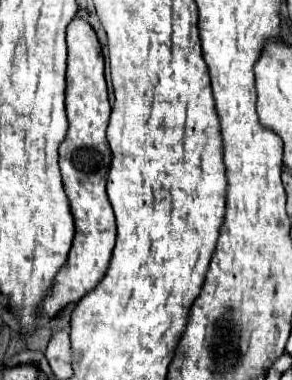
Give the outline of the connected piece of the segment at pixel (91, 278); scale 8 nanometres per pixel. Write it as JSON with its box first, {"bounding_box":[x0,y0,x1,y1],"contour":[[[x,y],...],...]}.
{"bounding_box":[43,18,115,316],"contour":[[[73,18],[67,26],[67,90],[65,112],[69,130],[59,146],[59,168],[63,174],[65,194],[75,218],[75,238],[67,264],[55,276],[51,296],[43,300],[43,316],[57,316],[67,304],[89,294],[103,278],[115,246],[115,216],[105,192],[105,180],[111,164],[111,150],[105,138],[109,124],[109,96],[103,76],[103,54],[95,30],[81,18]]]}

